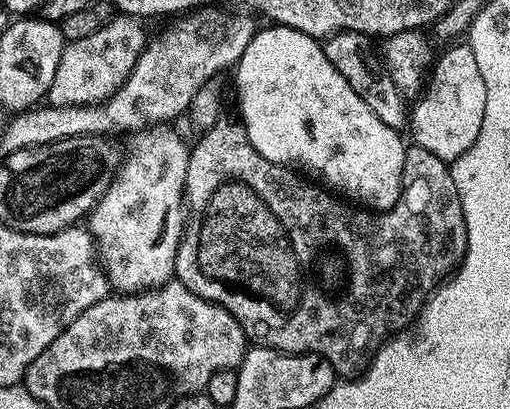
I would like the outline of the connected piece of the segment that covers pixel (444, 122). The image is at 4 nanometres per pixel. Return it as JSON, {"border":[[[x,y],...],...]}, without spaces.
{"border":[[[467,43],[459,45],[459,49],[445,48],[448,50],[444,55],[437,61],[435,58],[426,88],[419,94],[420,102],[410,109],[410,130],[416,136],[413,137],[415,144],[426,147],[430,155],[438,155],[438,159],[446,163],[454,162],[460,154],[468,152],[468,145],[474,143],[476,131],[482,127],[484,114],[482,75],[474,63],[474,51]]]}

